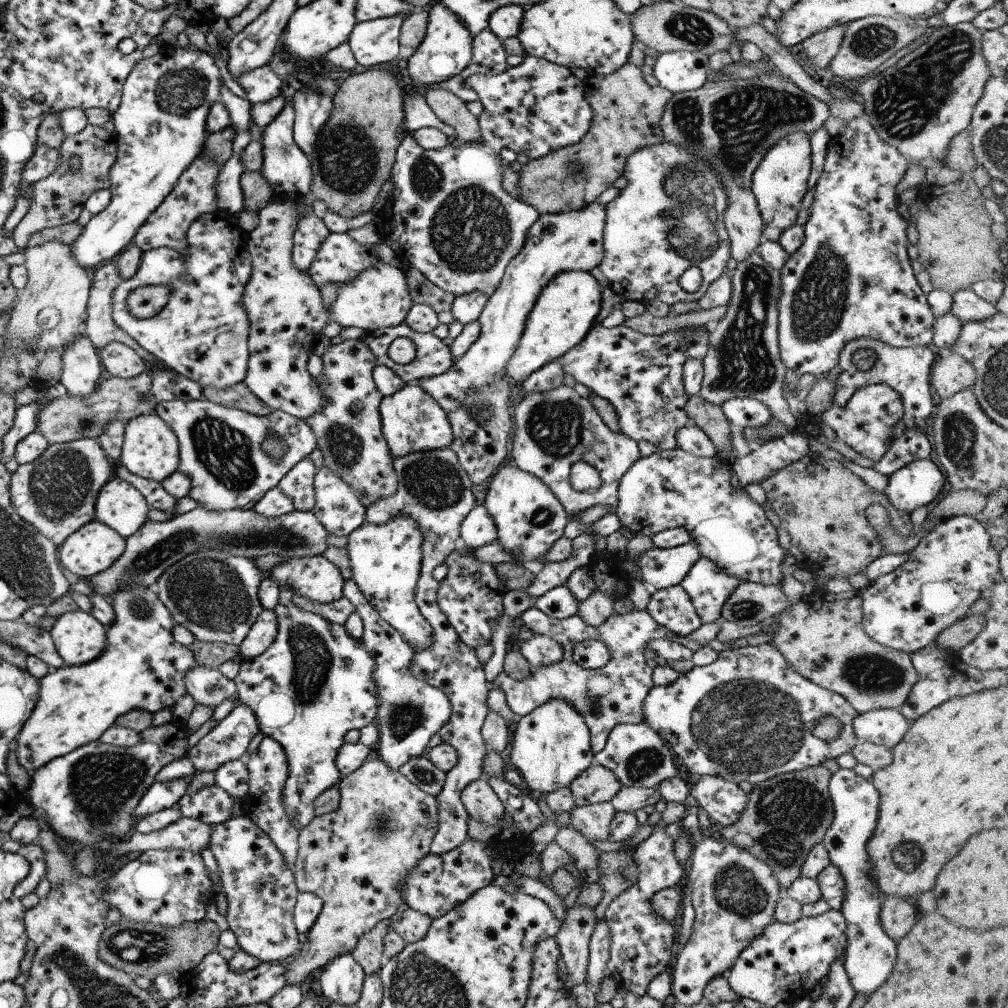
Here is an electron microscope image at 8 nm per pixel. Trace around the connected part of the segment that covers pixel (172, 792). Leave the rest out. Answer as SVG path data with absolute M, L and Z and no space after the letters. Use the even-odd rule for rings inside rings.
M192 775L172 779L163 783L155 781L142 796L138 806L133 810L136 819L170 808L186 794L186 788L192 782Z

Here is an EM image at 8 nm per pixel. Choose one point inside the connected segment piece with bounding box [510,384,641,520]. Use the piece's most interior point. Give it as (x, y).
(554, 429)

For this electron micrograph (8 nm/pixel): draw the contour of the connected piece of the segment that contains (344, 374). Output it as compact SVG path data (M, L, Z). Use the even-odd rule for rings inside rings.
M362 338L344 339L331 345L321 359L324 370L317 381L325 403L305 421L316 435L323 466L347 482L368 508L380 499L391 497L399 486L393 456L381 429L379 406L383 396L372 374L379 362Z

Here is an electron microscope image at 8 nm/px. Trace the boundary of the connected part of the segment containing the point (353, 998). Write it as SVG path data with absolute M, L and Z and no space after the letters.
M351 953L335 958L322 969L322 999L326 1003L355 1006L361 997L365 975Z

